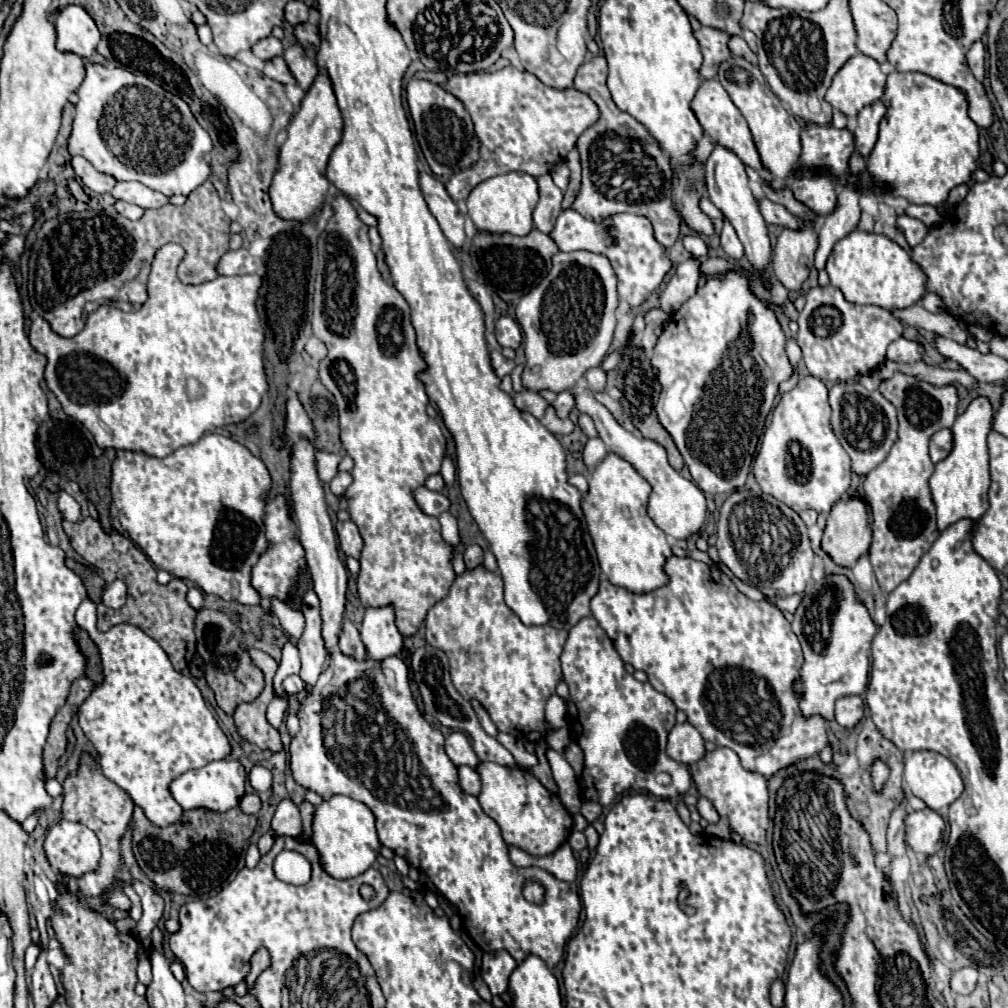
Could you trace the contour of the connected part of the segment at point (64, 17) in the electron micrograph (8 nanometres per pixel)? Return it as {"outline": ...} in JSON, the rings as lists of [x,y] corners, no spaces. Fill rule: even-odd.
{"outline":[[[68,6],[56,14],[56,48],[72,52],[80,58],[90,58],[100,42],[96,22],[80,6]]]}

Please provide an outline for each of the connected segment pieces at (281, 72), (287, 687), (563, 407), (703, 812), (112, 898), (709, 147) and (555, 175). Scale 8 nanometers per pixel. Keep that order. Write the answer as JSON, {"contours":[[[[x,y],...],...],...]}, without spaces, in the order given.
{"contours":[[[[282,56],[268,60],[266,66],[264,66],[264,74],[270,76],[272,80],[276,80],[276,82],[282,82],[282,84],[296,84],[296,80],[294,80],[292,72],[288,70],[288,64],[284,62]]],[[[288,676],[288,678],[284,678],[282,688],[284,688],[284,692],[286,692],[288,696],[294,696],[294,694],[304,692],[306,684],[302,682],[302,678],[300,678],[300,676]]],[[[560,392],[558,394],[558,398],[552,402],[552,406],[554,406],[554,410],[556,410],[556,414],[558,414],[558,418],[568,418],[568,414],[570,414],[570,410],[574,408],[574,400],[572,400],[572,394],[570,392]]],[[[702,796],[698,798],[698,812],[700,812],[700,816],[706,818],[710,824],[716,824],[716,822],[720,820],[720,816],[718,816],[716,808],[712,806],[712,802],[706,800],[706,798],[702,798]]],[[[108,890],[108,892],[104,894],[104,898],[106,898],[106,904],[110,904],[112,908],[130,910],[130,900],[128,900],[128,896],[126,896],[124,892],[120,892],[120,890]]],[[[704,134],[704,138],[700,140],[700,144],[698,144],[698,148],[696,148],[698,160],[706,160],[706,158],[712,154],[712,150],[714,150],[714,142],[712,142],[712,138],[710,138],[708,134]]],[[[560,164],[560,168],[554,168],[554,170],[552,170],[552,180],[554,180],[554,184],[556,184],[560,190],[566,190],[568,178],[570,178],[570,170],[568,170],[566,164]]]]}

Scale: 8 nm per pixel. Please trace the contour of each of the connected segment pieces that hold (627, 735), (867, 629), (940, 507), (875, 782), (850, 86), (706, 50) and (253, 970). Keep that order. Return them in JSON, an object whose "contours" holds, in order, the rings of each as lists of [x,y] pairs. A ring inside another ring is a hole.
{"contours":[[[[592,616],[568,632],[560,664],[564,682],[570,688],[566,702],[568,726],[586,756],[586,768],[580,776],[584,798],[602,806],[612,804],[626,790],[646,790],[660,798],[682,798],[690,788],[688,766],[666,754],[670,722],[676,722],[672,700],[624,670],[614,642]],[[658,774],[668,774],[670,784],[658,784]]],[[[832,574],[818,582],[810,582],[806,596],[794,612],[792,630],[804,650],[804,666],[794,684],[800,710],[806,718],[822,716],[826,722],[834,720],[834,702],[844,696],[864,694],[870,672],[870,644],[876,634],[864,604],[856,600],[854,586],[846,576]]],[[[986,398],[972,400],[968,410],[960,414],[952,426],[952,434],[954,434],[952,452],[948,454],[948,458],[936,464],[934,474],[930,478],[932,500],[938,512],[936,526],[940,532],[944,532],[950,524],[956,524],[958,520],[964,520],[964,518],[978,522],[988,510],[990,474],[988,474],[986,436],[990,432],[990,426],[992,426],[992,406]]],[[[874,760],[872,766],[870,766],[870,780],[872,780],[872,788],[874,792],[882,792],[886,780],[888,780],[888,774],[890,774],[890,768],[886,762],[882,760]]],[[[854,54],[834,76],[826,102],[846,116],[856,116],[860,108],[876,102],[884,94],[886,74],[870,56]]],[[[702,26],[700,30],[694,32],[702,54],[704,54],[704,64],[700,68],[700,76],[710,80],[716,76],[718,68],[722,62],[732,58],[732,52],[728,48],[728,40],[732,38],[728,32],[712,28],[712,26]]],[[[258,948],[258,950],[254,952],[254,956],[252,956],[252,966],[250,966],[250,972],[248,972],[248,976],[246,976],[248,988],[252,988],[252,986],[254,986],[256,978],[260,976],[260,972],[262,972],[262,970],[266,970],[266,968],[268,968],[268,964],[270,964],[268,950],[266,950],[266,948]]]]}

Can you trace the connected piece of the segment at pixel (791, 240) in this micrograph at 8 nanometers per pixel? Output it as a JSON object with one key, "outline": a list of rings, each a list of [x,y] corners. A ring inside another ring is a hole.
{"outline":[[[802,222],[800,232],[792,232],[784,228],[778,236],[772,268],[774,276],[786,286],[790,292],[798,292],[804,280],[808,278],[810,264],[814,264],[814,252],[818,248],[818,234],[814,232],[810,222]]]}

